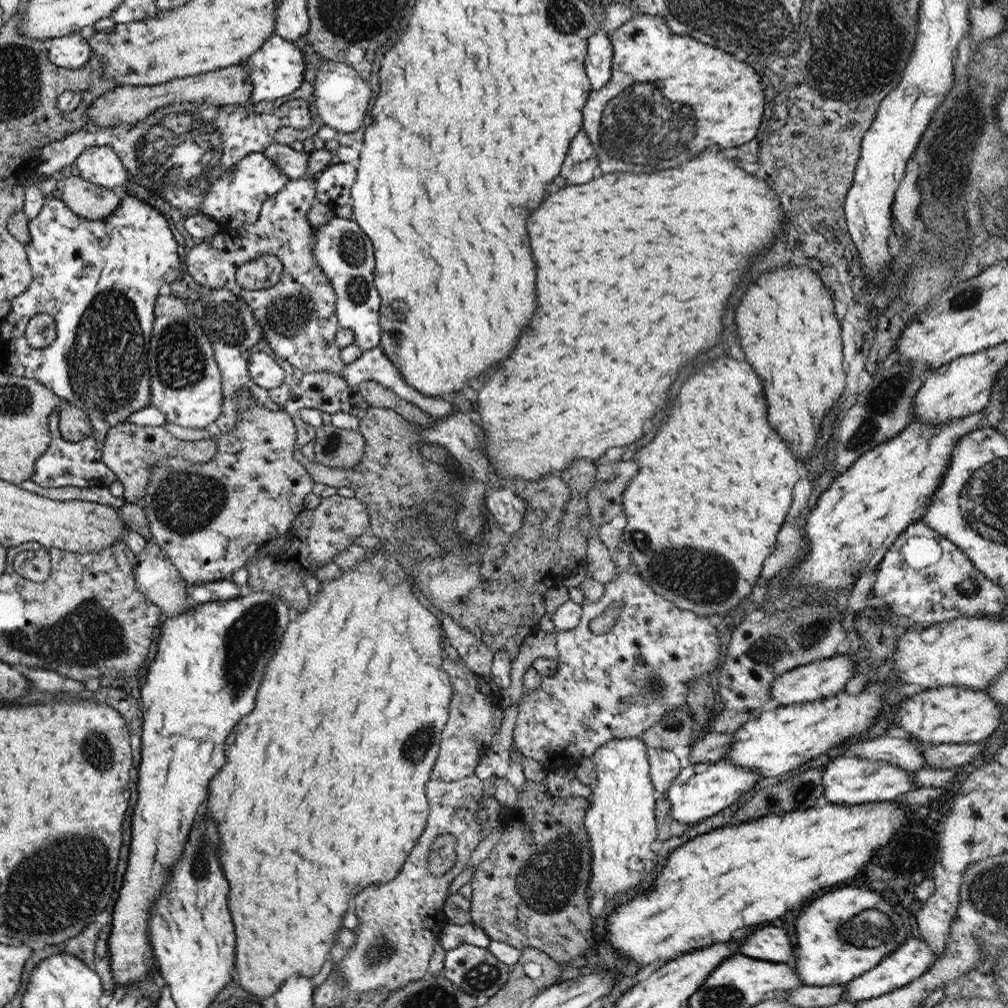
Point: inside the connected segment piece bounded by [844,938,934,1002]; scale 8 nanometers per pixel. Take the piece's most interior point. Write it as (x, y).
(911, 959)

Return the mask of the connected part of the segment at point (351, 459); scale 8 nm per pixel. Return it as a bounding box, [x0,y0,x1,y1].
[315,425,366,471]

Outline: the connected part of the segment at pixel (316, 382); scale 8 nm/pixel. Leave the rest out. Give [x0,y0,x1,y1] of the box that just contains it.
[284,371,370,420]

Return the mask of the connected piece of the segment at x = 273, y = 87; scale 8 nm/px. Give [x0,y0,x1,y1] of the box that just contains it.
[241,33,306,105]

